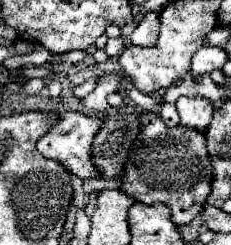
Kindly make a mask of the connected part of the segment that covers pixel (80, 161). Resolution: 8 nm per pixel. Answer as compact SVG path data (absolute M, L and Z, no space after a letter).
M57 97L51 99L49 109L53 109L59 115L59 121L57 121L57 125L47 135L43 135L37 141L37 149L45 157L49 157L49 159L57 159L57 161L65 163L71 169L71 173L75 173L83 181L85 179L93 179L93 177L101 177L99 169L91 161L91 155L93 155L91 153L91 147L93 147L93 139L95 139L97 131L103 127L105 119L91 117L91 115L83 115L83 113L67 113L67 111L61 111L59 105L57 105Z

